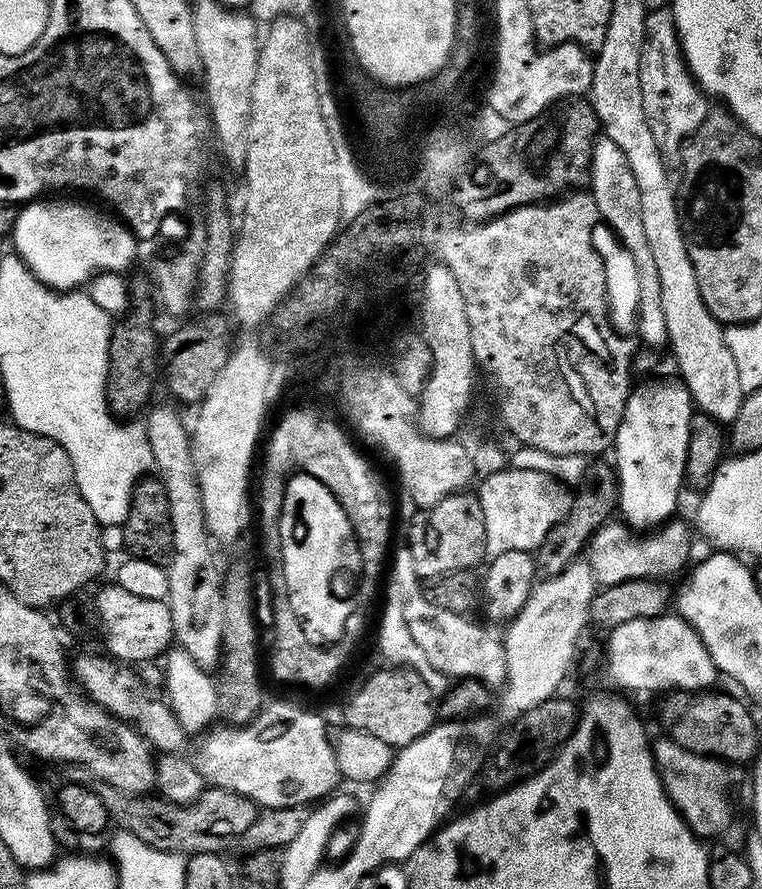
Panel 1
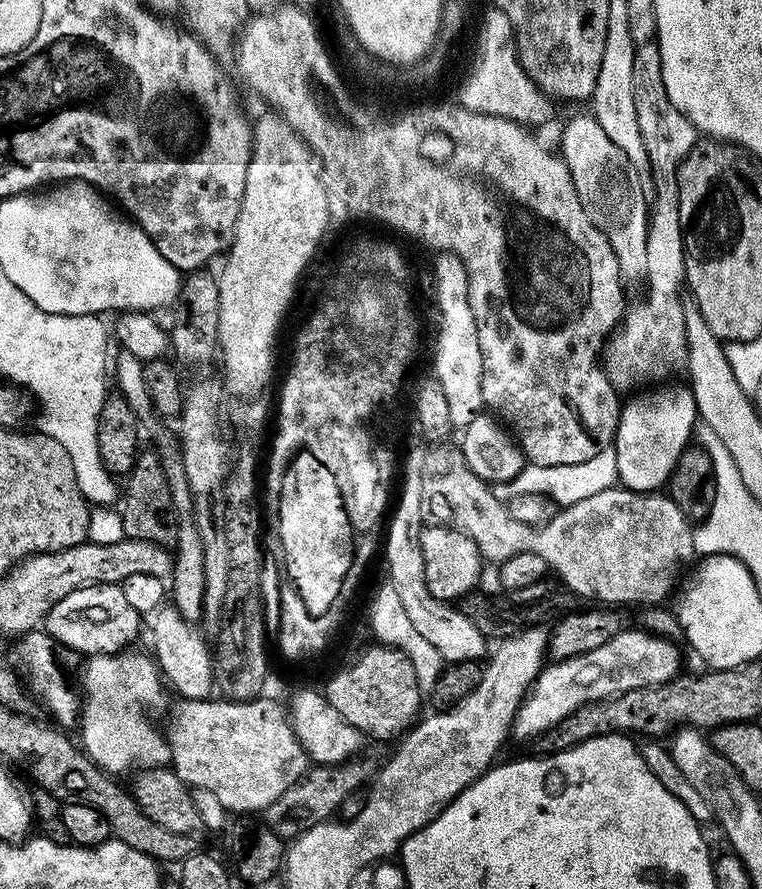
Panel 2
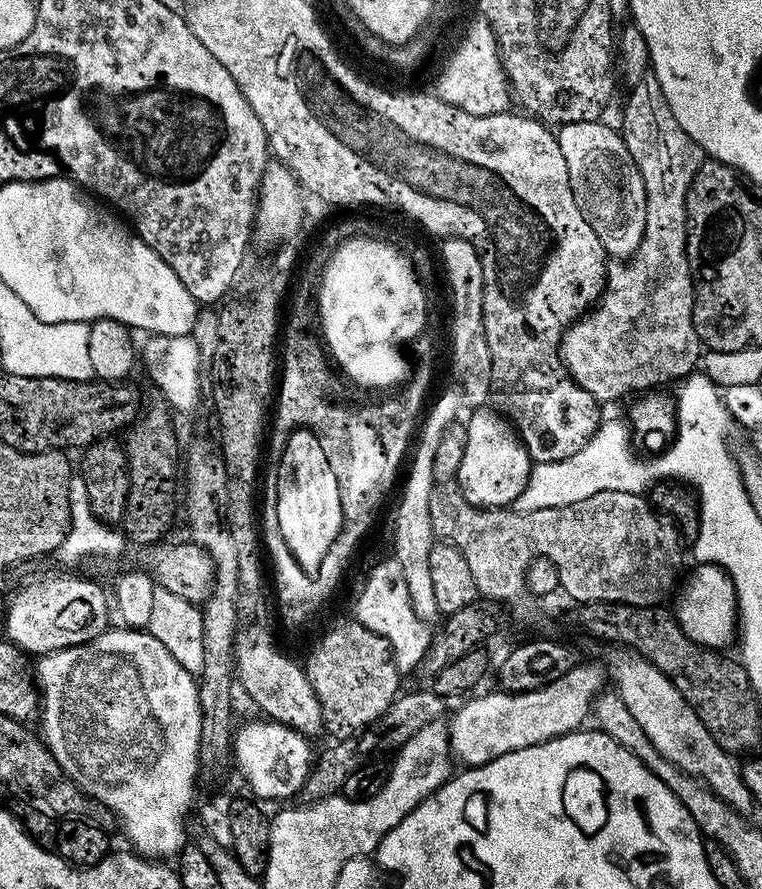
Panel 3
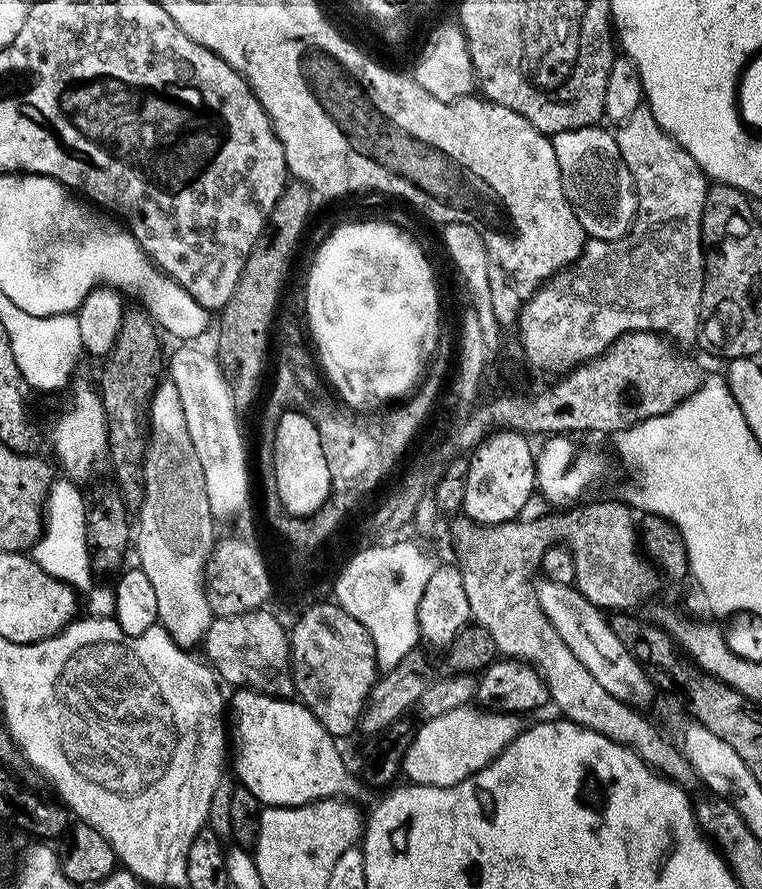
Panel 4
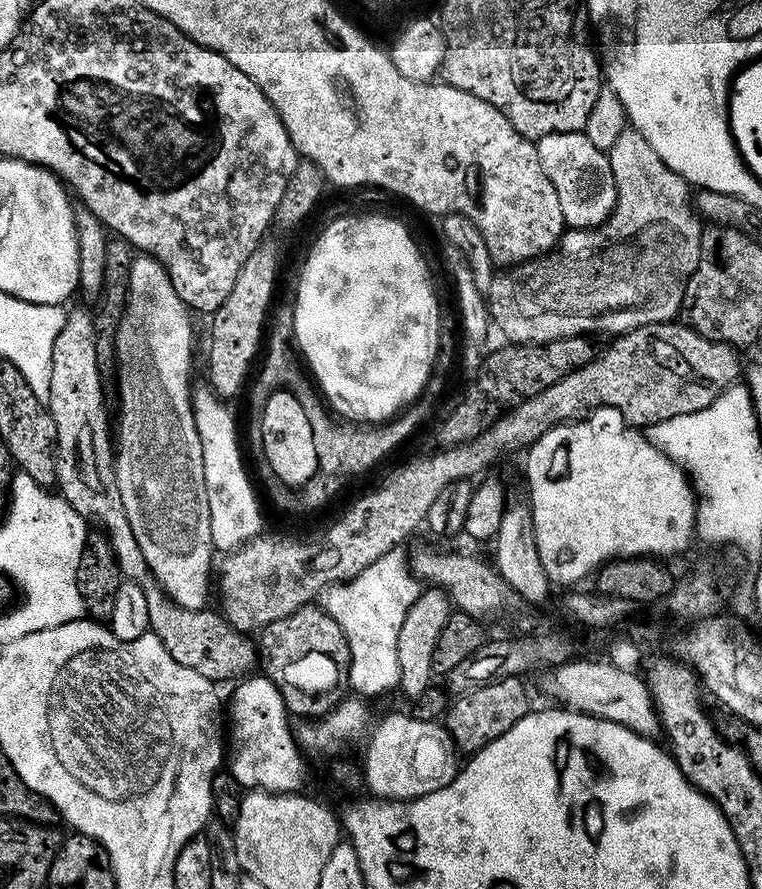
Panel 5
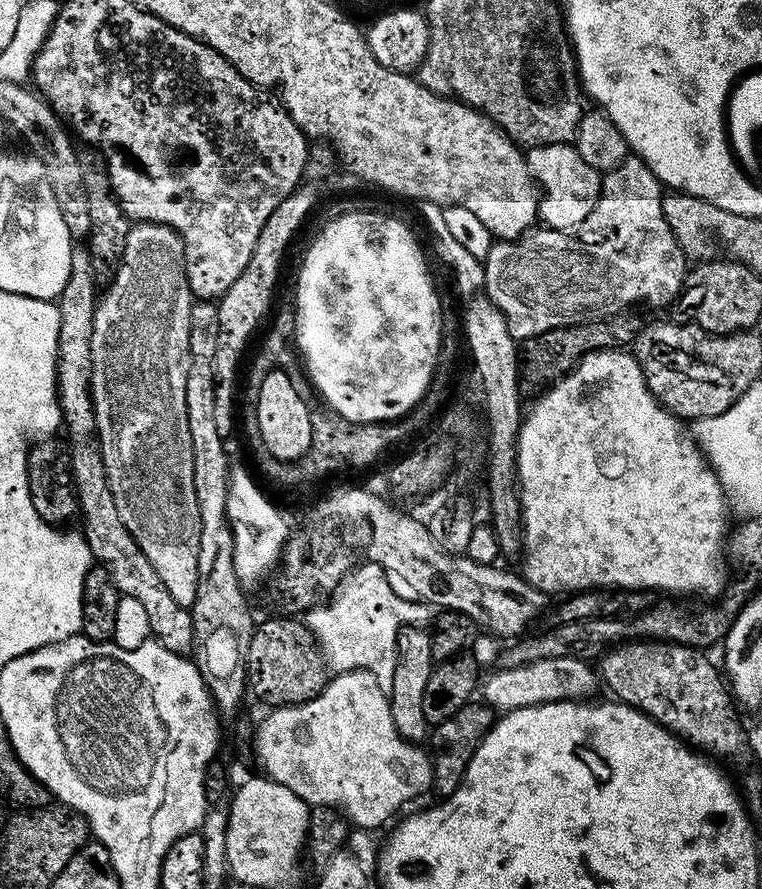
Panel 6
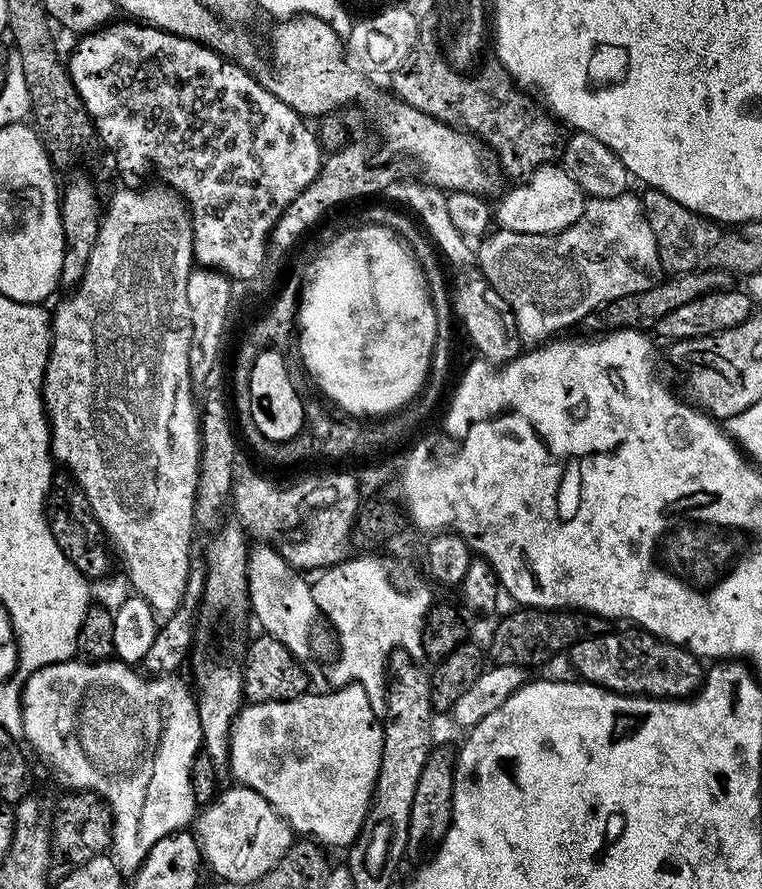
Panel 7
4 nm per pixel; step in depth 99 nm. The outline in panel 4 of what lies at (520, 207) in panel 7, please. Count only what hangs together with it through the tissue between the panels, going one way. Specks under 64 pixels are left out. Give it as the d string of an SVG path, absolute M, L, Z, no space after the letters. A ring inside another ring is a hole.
M593 126L557 132L551 142L562 174L562 190L585 233L593 240L621 240L636 222L636 183L622 158L622 150L618 150L615 135L604 126Z

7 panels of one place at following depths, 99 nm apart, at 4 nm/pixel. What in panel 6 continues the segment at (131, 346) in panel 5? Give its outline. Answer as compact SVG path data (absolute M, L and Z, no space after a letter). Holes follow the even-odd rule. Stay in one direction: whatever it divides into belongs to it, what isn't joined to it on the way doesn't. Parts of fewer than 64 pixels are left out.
M136 222L131 225L126 240L126 250L122 254L120 265L113 280L103 289L94 310L94 330L90 334L90 390L92 391L92 409L96 423L96 441L100 443L102 466L106 468L106 482L110 482L110 494L114 494L114 502L118 506L118 514L126 530L138 542L142 554L150 558L150 566L158 570L158 578L166 586L168 593L182 607L191 609L194 594L198 590L198 550L200 549L200 515L198 514L198 498L194 490L194 454L190 450L190 426L186 418L186 378L192 365L190 350L190 310L194 297L188 285L188 275L184 265L184 240L170 226Z

